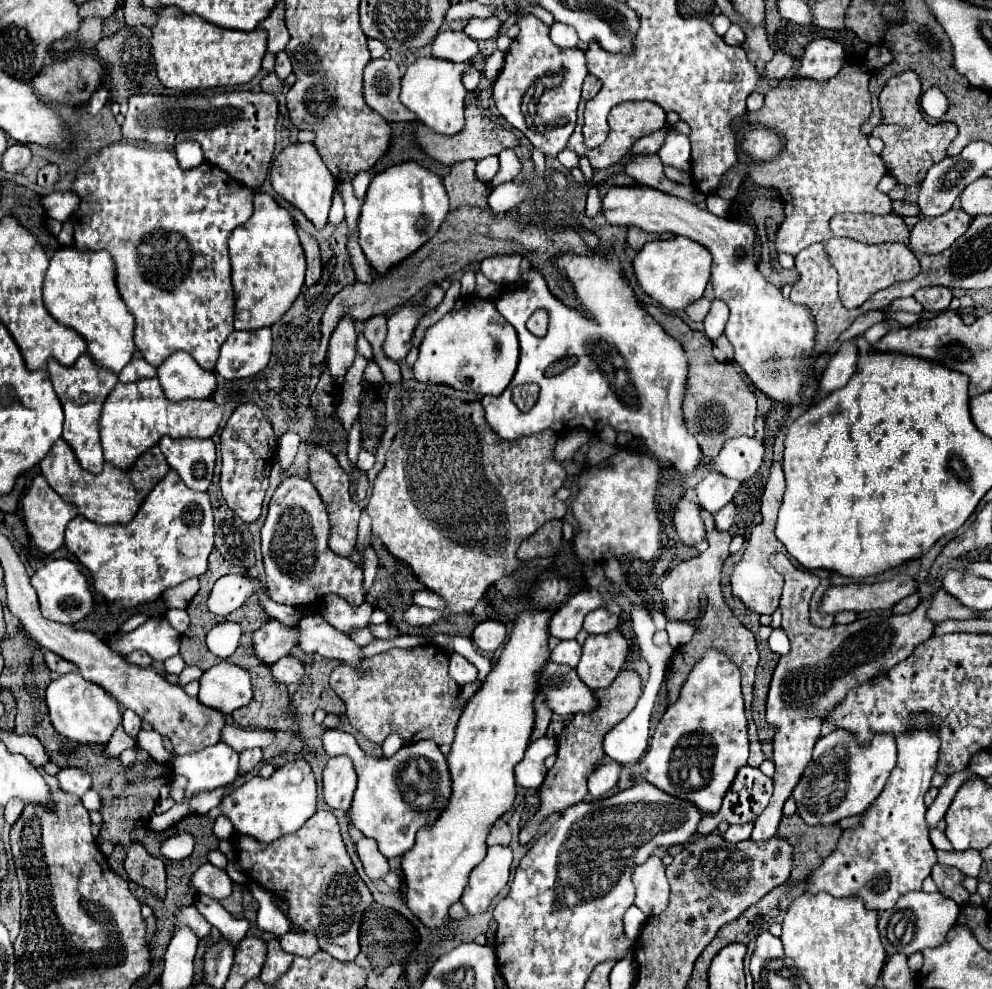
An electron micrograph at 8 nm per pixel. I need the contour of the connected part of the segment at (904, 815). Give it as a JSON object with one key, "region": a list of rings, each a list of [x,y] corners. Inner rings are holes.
{"region":[[[918,715],[922,729],[912,729],[898,737],[898,763],[878,799],[866,809],[860,823],[842,831],[836,849],[824,863],[808,875],[808,893],[826,891],[834,897],[858,897],[868,909],[886,911],[896,905],[900,895],[920,891],[922,881],[936,865],[936,849],[928,839],[924,793],[936,769],[940,739],[932,733],[928,715]]]}

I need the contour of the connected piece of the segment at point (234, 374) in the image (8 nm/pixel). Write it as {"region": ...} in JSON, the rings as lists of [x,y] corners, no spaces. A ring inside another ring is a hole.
{"region":[[[262,327],[256,331],[232,331],[232,335],[228,335],[224,345],[220,347],[214,371],[224,379],[252,377],[268,365],[270,351],[270,327]]]}

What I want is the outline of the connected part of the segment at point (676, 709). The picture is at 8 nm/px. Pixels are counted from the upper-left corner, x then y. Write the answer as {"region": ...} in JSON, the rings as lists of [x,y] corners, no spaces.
{"region":[[[708,649],[682,685],[678,701],[662,715],[648,751],[640,759],[640,773],[664,793],[690,801],[704,813],[718,813],[728,787],[746,761],[748,733],[740,671],[724,653]]]}

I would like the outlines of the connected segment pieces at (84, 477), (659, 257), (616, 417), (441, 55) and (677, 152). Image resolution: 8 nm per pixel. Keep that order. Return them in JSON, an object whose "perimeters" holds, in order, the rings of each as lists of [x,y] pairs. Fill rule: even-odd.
{"perimeters":[[[[58,439],[52,447],[50,455],[42,459],[40,463],[42,475],[46,477],[48,485],[58,491],[58,495],[66,501],[78,507],[78,515],[96,521],[96,523],[128,523],[134,519],[136,511],[140,509],[142,501],[148,497],[152,487],[170,471],[166,459],[162,461],[162,451],[158,445],[148,449],[138,461],[136,467],[130,471],[122,471],[110,463],[104,463],[104,471],[100,475],[92,475],[84,471],[74,457],[74,451],[68,447],[64,439]]],[[[686,237],[650,241],[636,253],[632,261],[634,275],[644,293],[648,293],[652,299],[656,299],[662,307],[670,311],[682,311],[702,297],[710,279],[710,265],[712,265],[710,251]]],[[[594,253],[590,257],[560,255],[556,263],[568,275],[568,279],[576,289],[576,297],[580,299],[584,309],[594,315],[594,319],[588,319],[584,313],[570,309],[556,299],[546,287],[544,277],[536,269],[528,269],[524,273],[526,283],[522,287],[504,287],[494,303],[500,315],[510,325],[514,325],[518,333],[520,361],[518,361],[516,375],[512,383],[506,387],[506,391],[498,397],[482,399],[488,423],[502,439],[512,439],[512,441],[544,429],[564,433],[582,427],[594,433],[600,431],[600,427],[608,425],[616,431],[630,431],[634,437],[640,437],[646,443],[652,457],[660,461],[668,461],[680,473],[692,473],[698,467],[698,463],[704,459],[704,455],[698,441],[688,433],[682,417],[682,399],[684,399],[686,375],[688,375],[688,359],[682,345],[676,339],[668,337],[668,333],[646,311],[642,311],[632,287],[628,285],[628,281],[620,271],[618,259],[612,253]],[[538,309],[548,311],[548,333],[544,337],[536,337],[526,329],[526,321]],[[566,359],[576,359],[576,363],[556,375],[544,373],[550,365]],[[524,383],[540,385],[540,397],[530,411],[518,411],[516,405],[512,403],[512,387]]],[[[442,31],[432,41],[432,57],[462,63],[470,61],[479,50],[476,50],[476,42],[468,37],[464,31]]],[[[670,129],[658,151],[658,157],[664,165],[672,165],[678,169],[690,169],[690,139]]]]}

